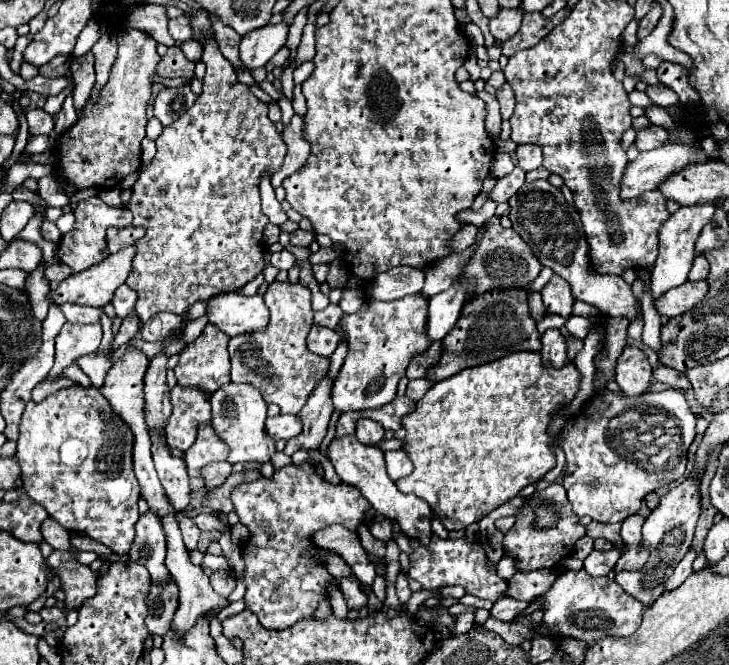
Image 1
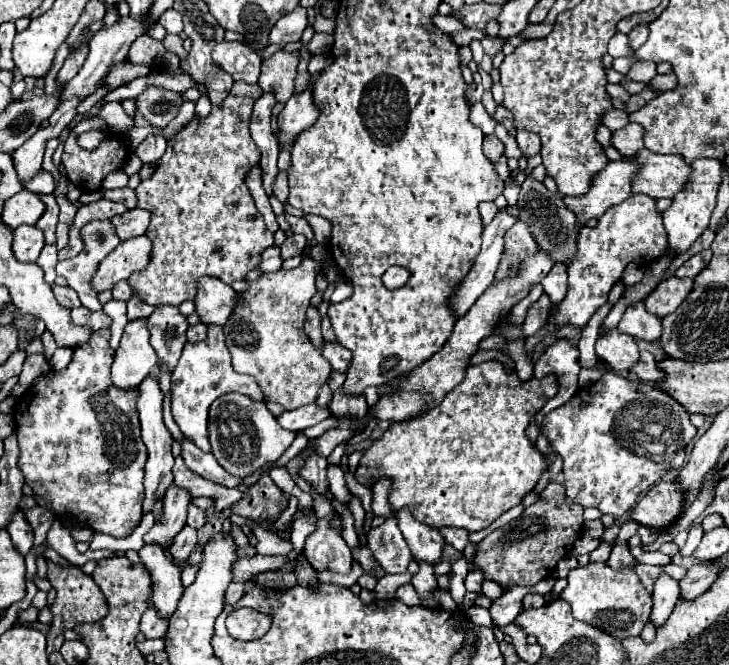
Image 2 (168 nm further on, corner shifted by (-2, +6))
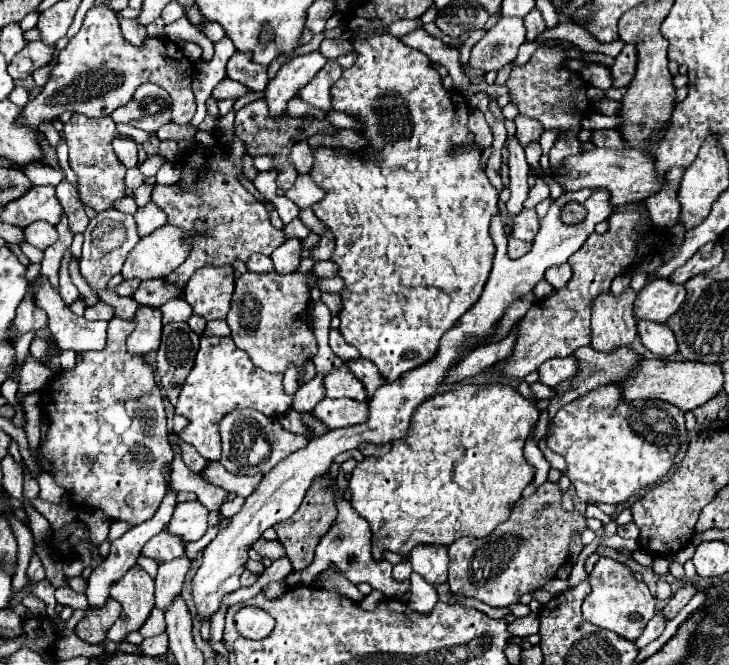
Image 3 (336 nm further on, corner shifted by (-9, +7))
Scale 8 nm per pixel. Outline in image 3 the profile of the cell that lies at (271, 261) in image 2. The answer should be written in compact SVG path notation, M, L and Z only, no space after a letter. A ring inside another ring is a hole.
M253 254L247 262L247 268L253 272L271 272L273 270L273 262L269 256L265 254Z

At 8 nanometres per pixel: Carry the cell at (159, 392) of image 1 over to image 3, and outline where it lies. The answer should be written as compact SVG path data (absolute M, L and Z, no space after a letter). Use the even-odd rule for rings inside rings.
M165 464L165 466L163 466L163 476L165 476L165 480L167 480L167 492L165 492L165 496L163 496L163 500L161 500L161 504L159 504L155 516L149 518L149 520L145 520L145 522L141 522L141 524L137 524L135 528L129 528L119 540L111 542L109 554L107 554L107 556L103 558L103 562L91 572L91 576L89 576L89 586L87 586L87 592L85 592L85 594L87 594L87 600L89 600L89 606L101 606L101 602L105 602L105 600L109 598L109 584L113 584L113 580L119 580L119 578L135 564L135 558L139 556L143 544L145 544L149 538L153 538L155 534L159 534L159 532L165 528L165 524L169 524L171 514L173 514L173 508L175 508L175 504L177 504L177 492L169 488L169 484L171 484L171 464Z

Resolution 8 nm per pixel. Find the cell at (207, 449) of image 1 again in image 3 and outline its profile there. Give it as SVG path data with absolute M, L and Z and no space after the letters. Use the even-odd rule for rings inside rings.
M201 336L201 348L197 352L197 358L195 358L195 364L181 388L181 394L179 394L179 400L177 400L177 406L175 406L175 414L181 414L183 418L187 418L187 428L181 430L179 438L191 446L197 448L197 452L207 458L207 460L219 460L221 458L221 438L219 438L219 420L225 412L231 412L235 406L243 406L243 408L253 408L253 410L259 410L267 416L281 416L283 412L287 412L291 408L291 402L293 398L291 396L285 396L283 392L283 384L281 384L283 376L277 376L277 374L269 374L269 372L263 372L259 368L253 366L253 362L249 360L249 356L245 356L245 352L241 352L233 340L227 336L227 338L219 338L219 336Z

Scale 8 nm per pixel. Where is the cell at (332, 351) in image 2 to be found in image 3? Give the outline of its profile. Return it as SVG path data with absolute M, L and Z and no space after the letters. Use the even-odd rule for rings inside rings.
M355 358L355 360L349 360L345 362L347 368L365 384L369 396L373 396L377 384L385 384L385 380L381 380L381 374L377 372L377 368L369 362L369 360L363 360L363 358Z

